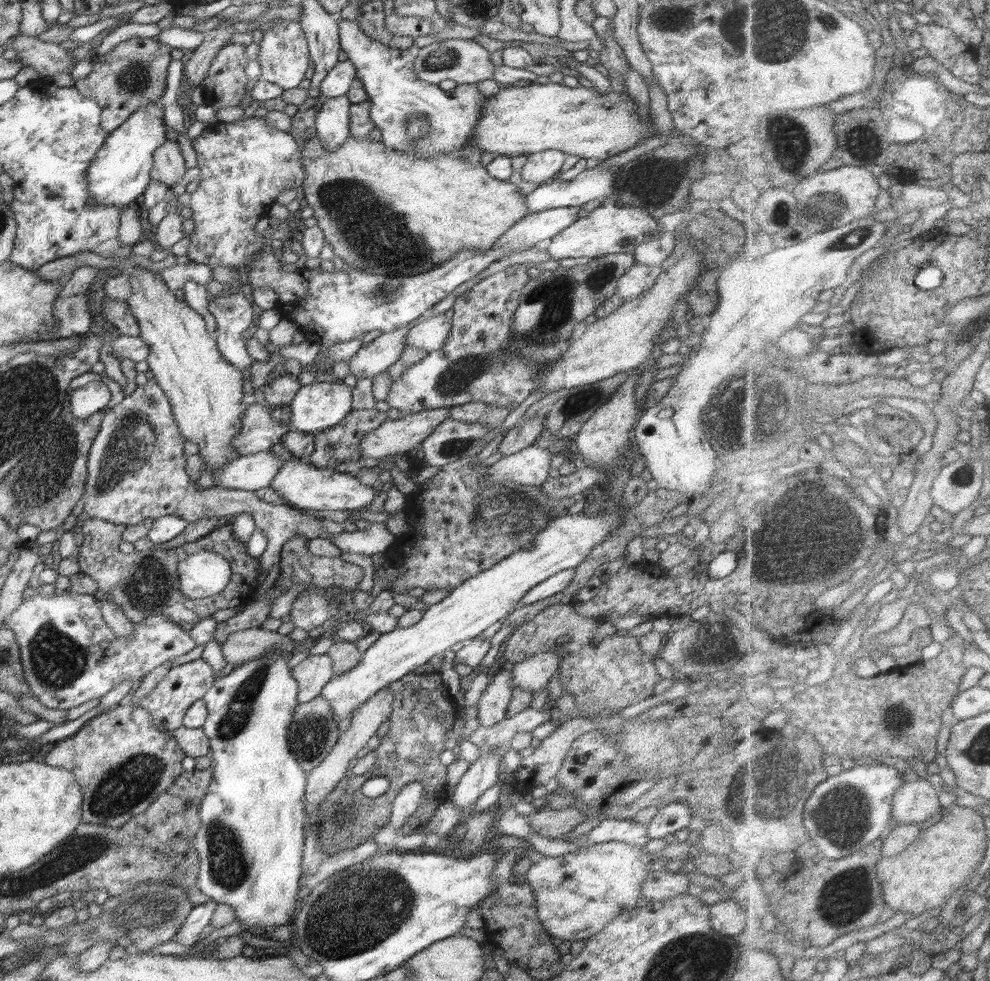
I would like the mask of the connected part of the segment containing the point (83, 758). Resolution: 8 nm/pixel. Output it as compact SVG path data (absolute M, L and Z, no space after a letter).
M124 702L117 708L92 718L82 728L80 728L76 734L68 737L63 742L58 743L56 748L50 750L50 752L46 754L45 764L52 767L62 768L63 770L68 770L71 774L75 775L75 778L83 792L82 821L84 823L102 824L102 826L119 828L120 826L124 826L130 818L144 812L162 793L164 793L164 791L166 791L166 789L168 789L168 786L174 783L176 778L180 777L180 774L184 772L184 769L181 766L184 758L184 752L180 749L178 742L173 738L172 734L168 732L161 732L152 726L149 713L145 709L142 709L141 706L136 707Z

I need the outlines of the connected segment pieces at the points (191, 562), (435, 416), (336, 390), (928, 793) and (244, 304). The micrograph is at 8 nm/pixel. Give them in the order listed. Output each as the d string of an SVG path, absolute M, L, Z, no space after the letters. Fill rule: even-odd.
M200 551L178 563L178 584L191 599L211 597L227 587L232 576L230 563L215 552Z
M442 407L410 413L398 420L387 418L378 428L374 428L370 434L366 434L364 440L360 440L362 458L395 459L402 454L409 454L410 450L421 445L422 441L426 440L432 431L438 428L449 416L449 407Z
M319 382L304 385L290 402L290 428L306 434L315 435L334 428L350 411L352 411L352 387L346 383Z
M930 780L905 782L894 801L894 821L900 825L926 823L942 807L940 792Z
M231 294L228 297L216 295L212 298L214 300L206 306L216 320L215 340L218 351L236 369L249 368L256 361L247 354L242 332L253 326L256 306L252 306L244 294Z

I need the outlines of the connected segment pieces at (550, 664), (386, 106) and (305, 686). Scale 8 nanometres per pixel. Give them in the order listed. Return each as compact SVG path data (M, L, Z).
M548 651L512 664L511 687L520 687L531 694L546 688L551 678L558 672L560 660L562 655L558 655L556 651Z
M338 17L338 26L340 46L348 55L347 61L355 64L357 77L372 101L370 119L381 130L381 141L386 147L428 159L467 146L487 99L476 83L457 85L444 91L416 76L414 59L421 49L417 45L412 44L404 50L384 45L371 39L354 20Z
M326 653L308 655L291 671L299 688L298 703L308 703L320 696L323 688L332 679L333 660Z

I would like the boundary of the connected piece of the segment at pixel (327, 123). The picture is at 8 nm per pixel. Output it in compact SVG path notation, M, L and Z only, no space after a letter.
M346 95L324 98L320 102L314 128L324 149L328 151L338 149L350 135L350 105L350 99Z

